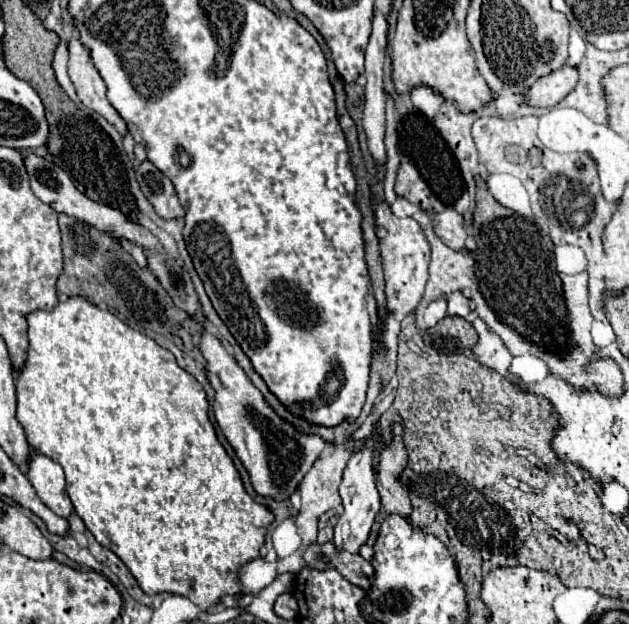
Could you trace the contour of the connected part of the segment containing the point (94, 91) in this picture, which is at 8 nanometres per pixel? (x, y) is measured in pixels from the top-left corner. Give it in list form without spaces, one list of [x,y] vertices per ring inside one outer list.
[[[73,29],[71,43],[69,43],[69,77],[77,89],[77,97],[81,103],[99,115],[103,115],[109,123],[117,127],[121,135],[127,133],[125,121],[119,117],[115,107],[107,101],[107,87],[105,81],[99,77],[99,71],[95,69],[91,61],[89,49],[79,41],[79,31]]]

